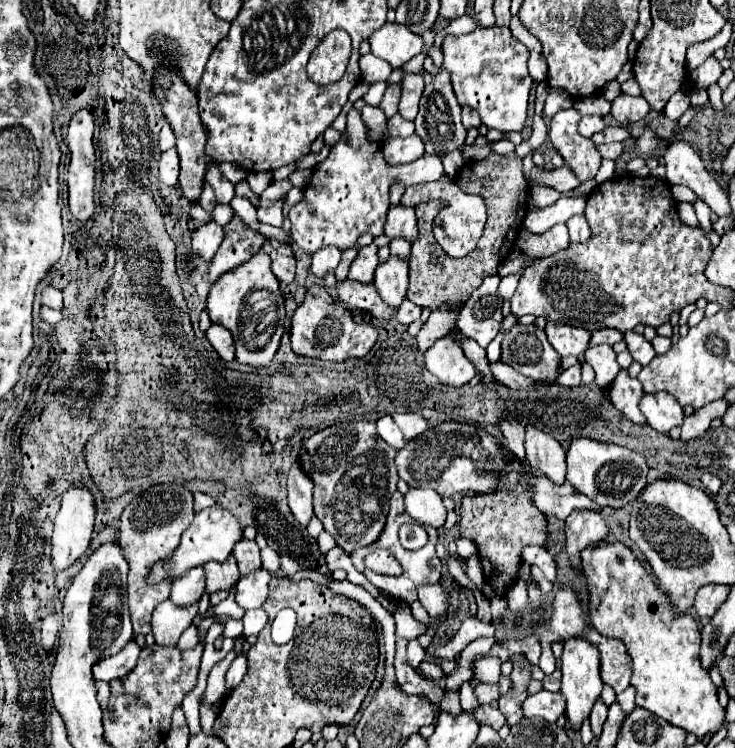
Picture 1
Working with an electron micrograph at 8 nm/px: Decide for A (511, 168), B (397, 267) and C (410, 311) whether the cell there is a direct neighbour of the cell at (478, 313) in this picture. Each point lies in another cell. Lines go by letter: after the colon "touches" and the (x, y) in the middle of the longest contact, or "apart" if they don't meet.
A: touches (476, 288)
B: apart
C: apart

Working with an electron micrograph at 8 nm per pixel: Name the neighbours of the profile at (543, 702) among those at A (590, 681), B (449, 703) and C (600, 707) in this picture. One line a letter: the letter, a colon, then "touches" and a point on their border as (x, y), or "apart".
A: touches (564, 699)
B: apart
C: apart

